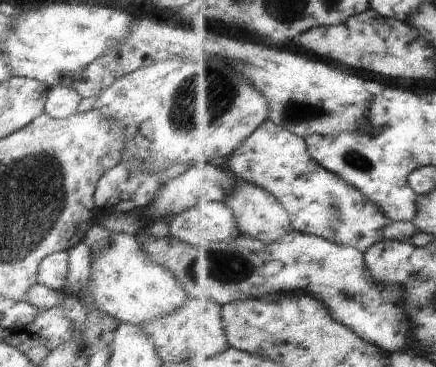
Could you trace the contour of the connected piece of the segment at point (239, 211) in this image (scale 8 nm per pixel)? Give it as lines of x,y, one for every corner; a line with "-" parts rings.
239,180
227,203
233,208
235,215
238,217
238,227
242,229
243,233
259,238
261,241
269,244
280,242
286,235
296,230
290,211
287,211
283,203
273,193
253,182

